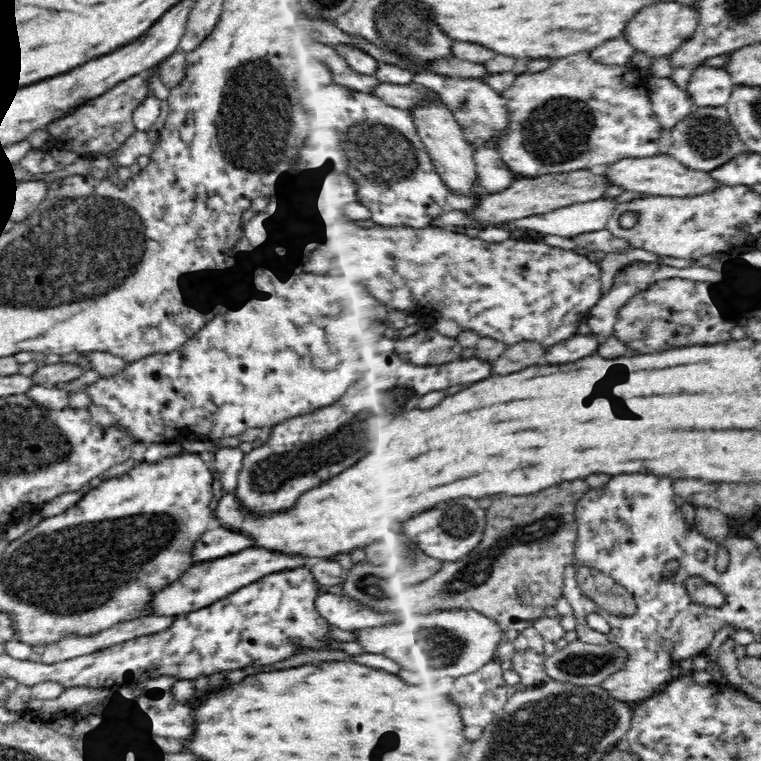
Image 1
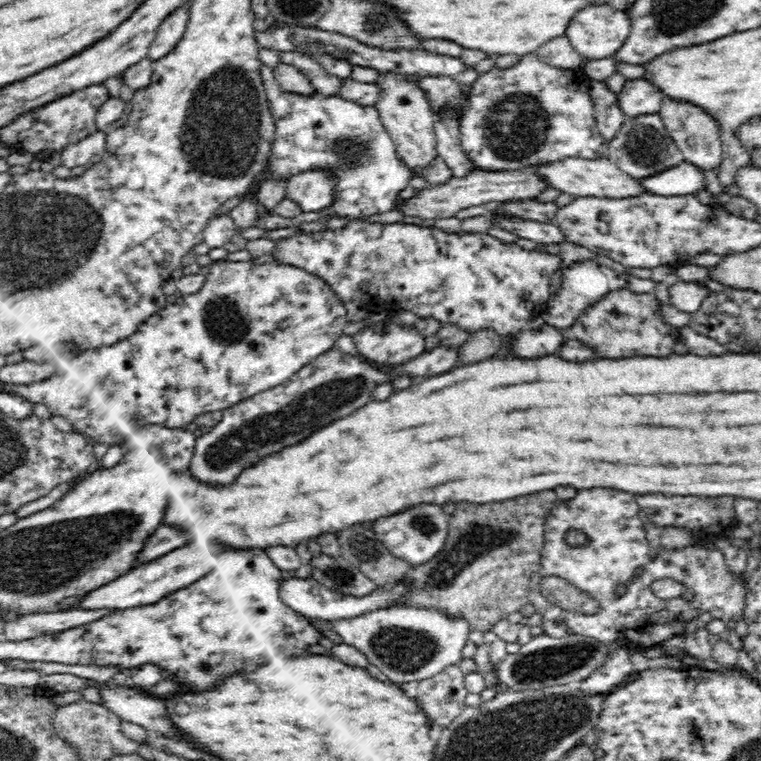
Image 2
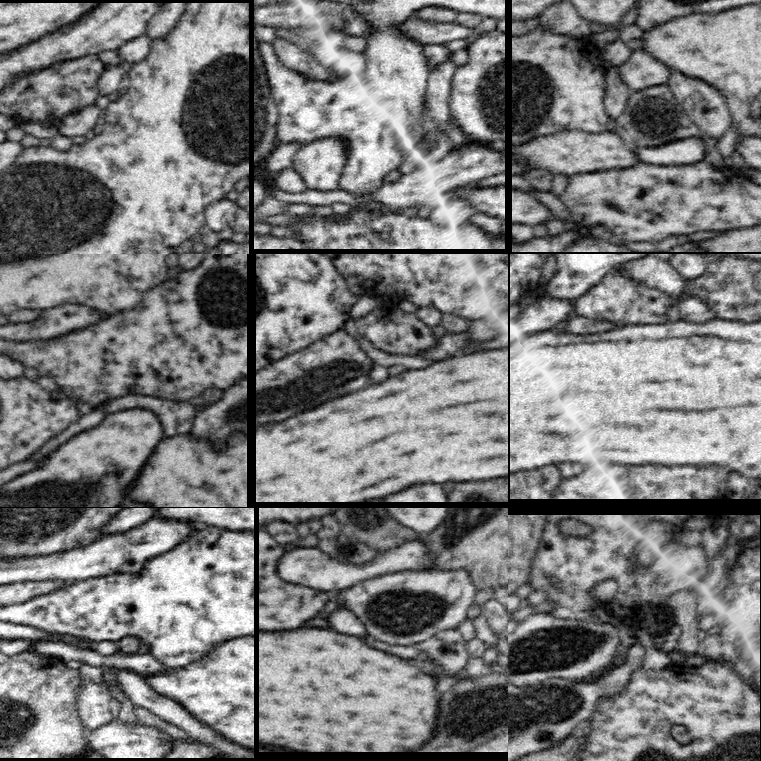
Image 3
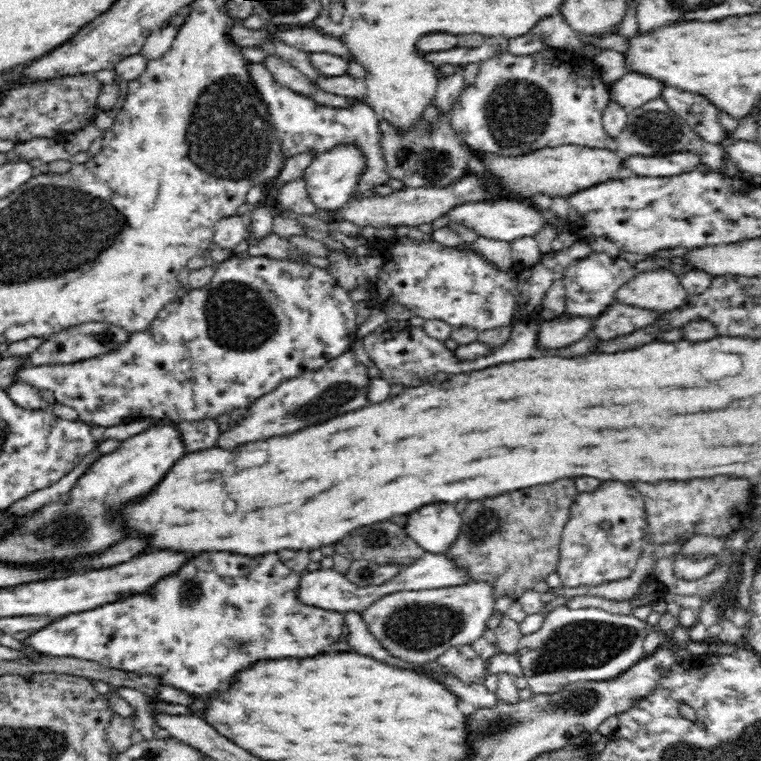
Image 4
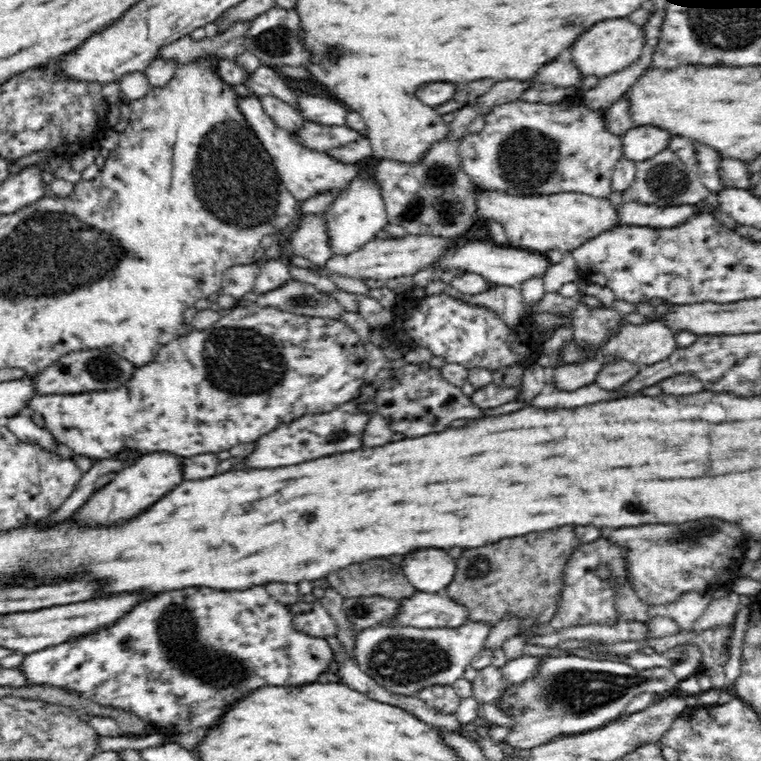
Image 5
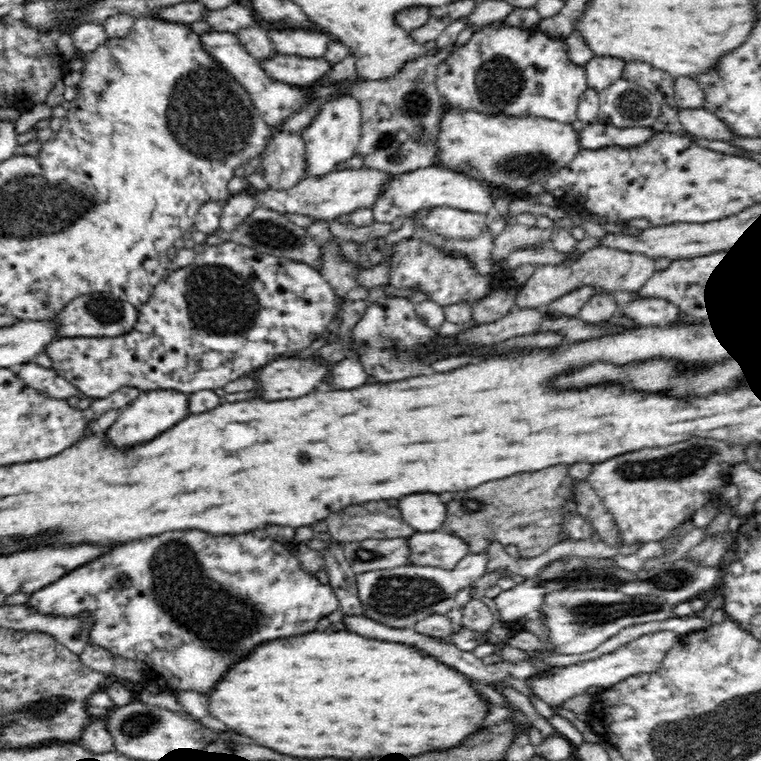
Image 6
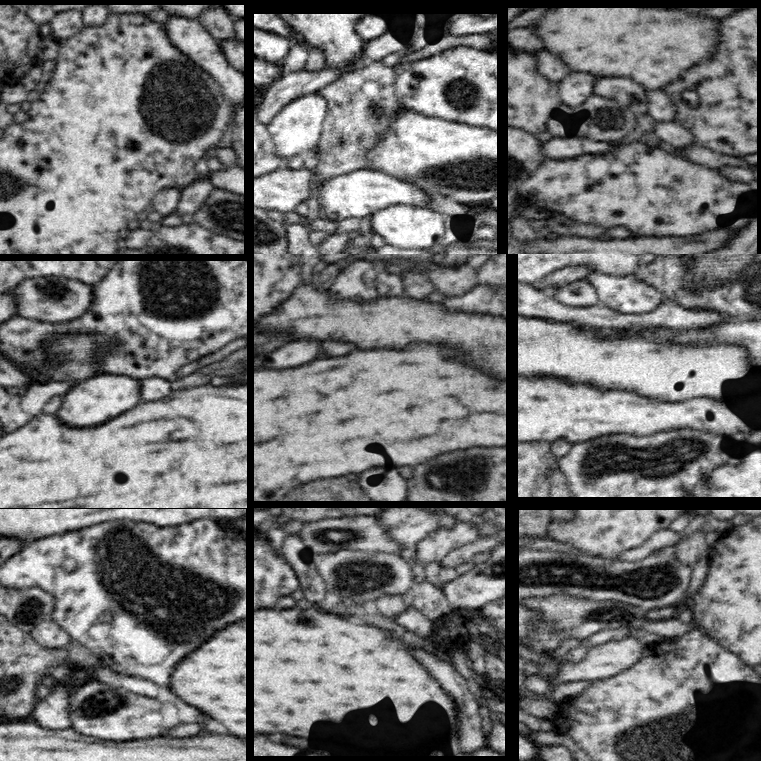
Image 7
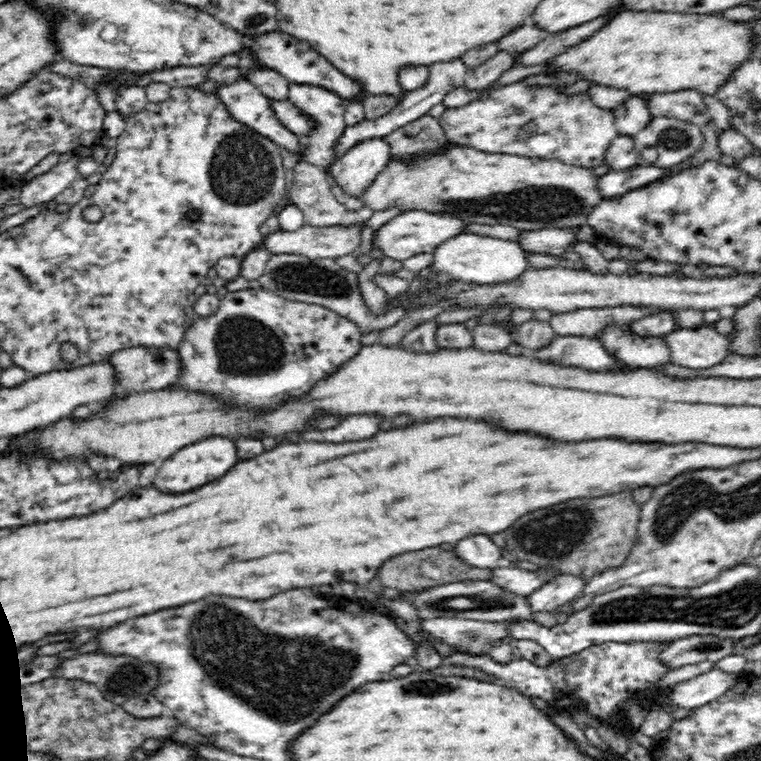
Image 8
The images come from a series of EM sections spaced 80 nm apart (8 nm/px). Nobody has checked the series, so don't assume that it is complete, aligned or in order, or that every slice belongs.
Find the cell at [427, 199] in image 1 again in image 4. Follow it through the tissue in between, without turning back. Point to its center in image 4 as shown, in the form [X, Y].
[305, 127]

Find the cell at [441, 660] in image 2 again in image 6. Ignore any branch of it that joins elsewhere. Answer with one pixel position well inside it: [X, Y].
[402, 596]

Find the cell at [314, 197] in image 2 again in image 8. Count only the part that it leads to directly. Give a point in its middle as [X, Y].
[356, 171]

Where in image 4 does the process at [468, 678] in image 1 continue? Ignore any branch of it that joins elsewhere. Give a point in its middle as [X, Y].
[464, 663]

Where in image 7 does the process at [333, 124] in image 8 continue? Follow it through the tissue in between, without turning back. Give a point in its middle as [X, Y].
[265, 46]

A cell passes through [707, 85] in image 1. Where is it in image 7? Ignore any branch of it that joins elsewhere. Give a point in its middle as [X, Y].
[576, 88]

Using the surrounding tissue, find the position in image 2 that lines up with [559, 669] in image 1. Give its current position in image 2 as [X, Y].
[518, 672]

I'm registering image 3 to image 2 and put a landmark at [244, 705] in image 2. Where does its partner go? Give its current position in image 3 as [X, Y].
[216, 677]

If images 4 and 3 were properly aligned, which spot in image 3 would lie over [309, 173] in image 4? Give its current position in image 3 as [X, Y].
[305, 152]

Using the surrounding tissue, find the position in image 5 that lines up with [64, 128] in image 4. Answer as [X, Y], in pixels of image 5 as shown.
[74, 145]

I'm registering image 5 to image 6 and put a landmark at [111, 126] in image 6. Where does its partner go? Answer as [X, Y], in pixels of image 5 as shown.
[140, 179]

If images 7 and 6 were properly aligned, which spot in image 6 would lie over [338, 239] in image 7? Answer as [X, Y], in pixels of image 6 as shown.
[380, 243]

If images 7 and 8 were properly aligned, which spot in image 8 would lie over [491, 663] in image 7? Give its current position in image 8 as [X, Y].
[599, 712]

